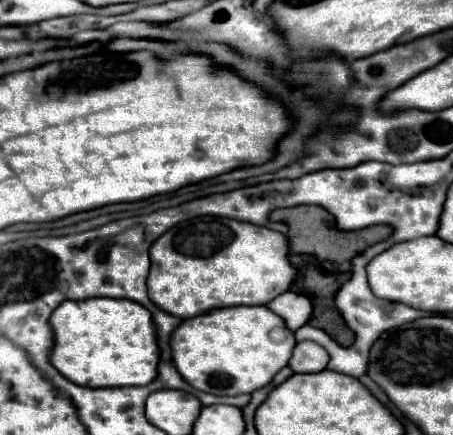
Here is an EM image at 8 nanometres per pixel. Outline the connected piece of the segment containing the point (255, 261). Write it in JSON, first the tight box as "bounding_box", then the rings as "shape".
{"bounding_box":[148,218,296,320],"shape":[[[216,218],[202,222],[204,226],[196,228],[194,224],[182,224],[166,234],[162,234],[150,248],[150,278],[148,278],[148,296],[164,312],[188,320],[200,314],[206,314],[216,308],[226,306],[264,306],[276,296],[288,292],[294,282],[296,270],[288,260],[288,238],[276,230],[254,226],[250,222],[238,222],[228,218]]]}

